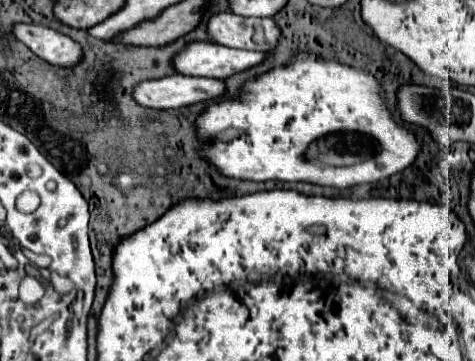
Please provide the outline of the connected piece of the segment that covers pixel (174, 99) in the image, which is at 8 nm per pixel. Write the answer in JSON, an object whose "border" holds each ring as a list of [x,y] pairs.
{"border":[[[170,75],[154,81],[144,81],[134,89],[134,99],[140,105],[156,109],[188,107],[202,101],[214,101],[224,95],[226,81],[188,75]]]}

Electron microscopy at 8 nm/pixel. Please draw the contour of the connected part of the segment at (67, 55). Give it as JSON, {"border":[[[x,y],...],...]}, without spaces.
{"border":[[[20,23],[14,27],[14,35],[50,65],[76,67],[84,59],[84,51],[80,43],[54,29]]]}

